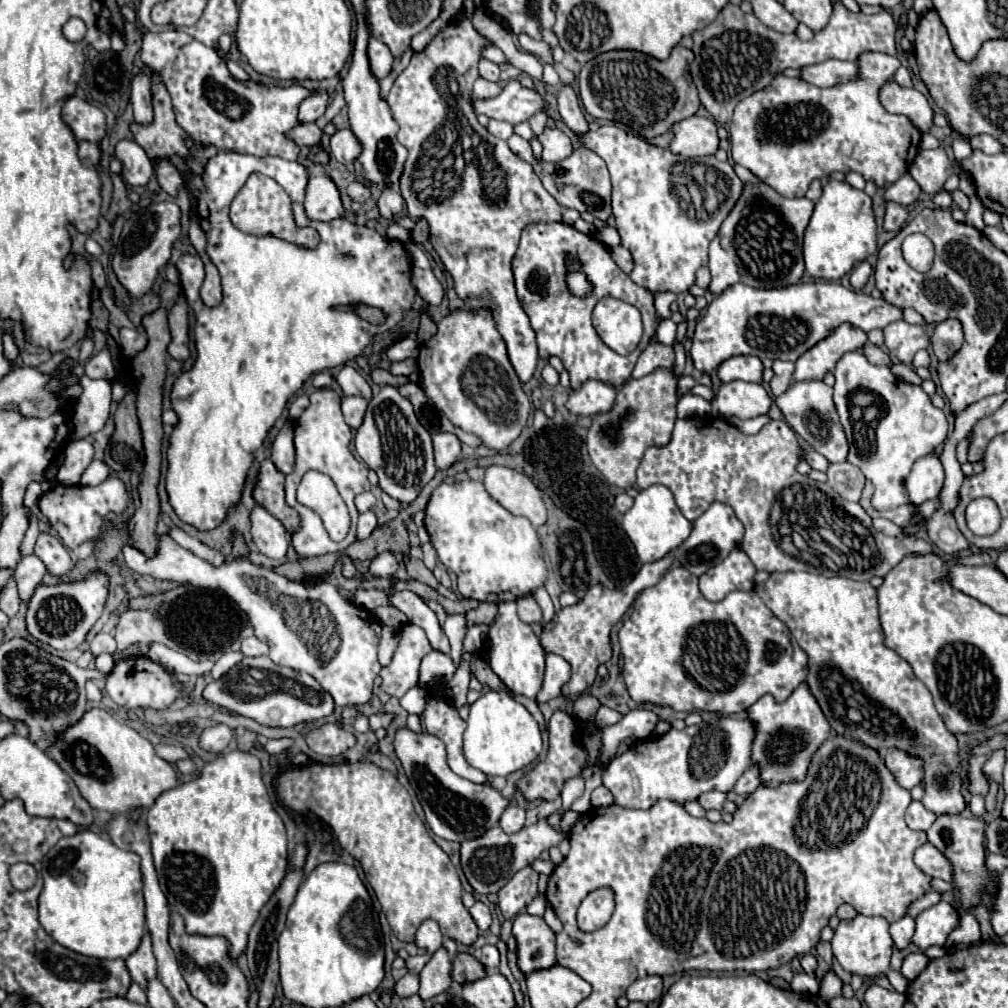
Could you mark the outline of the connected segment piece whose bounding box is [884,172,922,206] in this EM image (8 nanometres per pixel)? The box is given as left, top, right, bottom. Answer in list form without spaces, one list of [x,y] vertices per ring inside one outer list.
[[[906,172],[902,178],[898,178],[892,186],[888,186],[884,198],[886,200],[894,200],[894,202],[900,202],[902,206],[910,206],[912,202],[916,202],[916,198],[920,196],[920,186],[918,182]]]

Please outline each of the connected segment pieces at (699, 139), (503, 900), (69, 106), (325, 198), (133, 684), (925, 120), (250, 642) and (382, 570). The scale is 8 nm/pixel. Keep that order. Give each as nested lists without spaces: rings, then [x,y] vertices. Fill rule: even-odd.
[[[694,114],[676,122],[670,152],[686,158],[696,158],[714,154],[716,150],[718,150],[718,134],[714,120]]]
[[[530,866],[518,870],[506,886],[498,890],[497,906],[504,918],[514,918],[538,896],[538,872]]]
[[[68,98],[64,106],[64,120],[72,128],[76,140],[100,142],[106,136],[106,116],[100,108],[88,104],[82,98]]]
[[[312,176],[306,188],[304,212],[310,220],[334,220],[344,216],[340,190],[330,176]]]
[[[150,658],[120,660],[106,678],[106,692],[118,706],[124,706],[124,708],[156,708],[156,710],[164,710],[178,696],[188,696],[184,692],[184,688],[180,688],[178,684],[172,682],[172,674],[168,670],[164,670],[160,664],[152,662]]]
[[[888,80],[880,92],[878,92],[880,104],[890,112],[890,114],[902,114],[912,120],[912,124],[920,132],[928,132],[932,126],[932,108],[922,92],[916,88],[904,88],[894,80]]]
[[[250,636],[250,638],[242,640],[240,652],[242,652],[244,656],[266,656],[266,654],[268,654],[268,646],[266,646],[264,642],[260,642],[258,638]]]
[[[382,552],[380,556],[376,556],[368,568],[368,578],[378,576],[378,578],[390,578],[394,576],[394,572],[398,570],[398,562],[390,552]]]

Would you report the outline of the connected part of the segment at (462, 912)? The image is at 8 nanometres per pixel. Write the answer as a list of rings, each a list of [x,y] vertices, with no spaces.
[[[314,762],[302,768],[286,770],[278,778],[278,798],[290,810],[302,814],[312,812],[332,826],[340,846],[348,850],[356,860],[360,860],[366,880],[374,888],[376,898],[398,940],[414,942],[416,930],[424,920],[438,922],[442,934],[450,936],[458,944],[472,946],[478,940],[478,926],[474,924],[470,912],[462,904],[462,884],[456,868],[452,866],[448,854],[426,832],[426,826],[414,812],[408,790],[396,780],[394,774],[370,762],[342,762],[342,764]]]

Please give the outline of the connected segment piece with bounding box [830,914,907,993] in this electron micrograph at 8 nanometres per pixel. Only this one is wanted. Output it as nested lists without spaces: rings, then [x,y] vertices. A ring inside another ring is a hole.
[[[858,914],[854,920],[840,920],[838,928],[834,930],[834,938],[830,942],[832,944],[832,952],[834,952],[836,960],[840,962],[840,966],[846,972],[858,974],[858,976],[864,976],[864,978],[875,978],[884,974],[896,990],[900,991],[902,989],[902,993],[906,993],[906,978],[901,974],[901,979],[897,979],[898,975],[896,973],[894,975],[894,972],[890,970],[890,956],[892,956],[894,942],[890,938],[888,926],[890,924],[882,916],[860,916]]]

